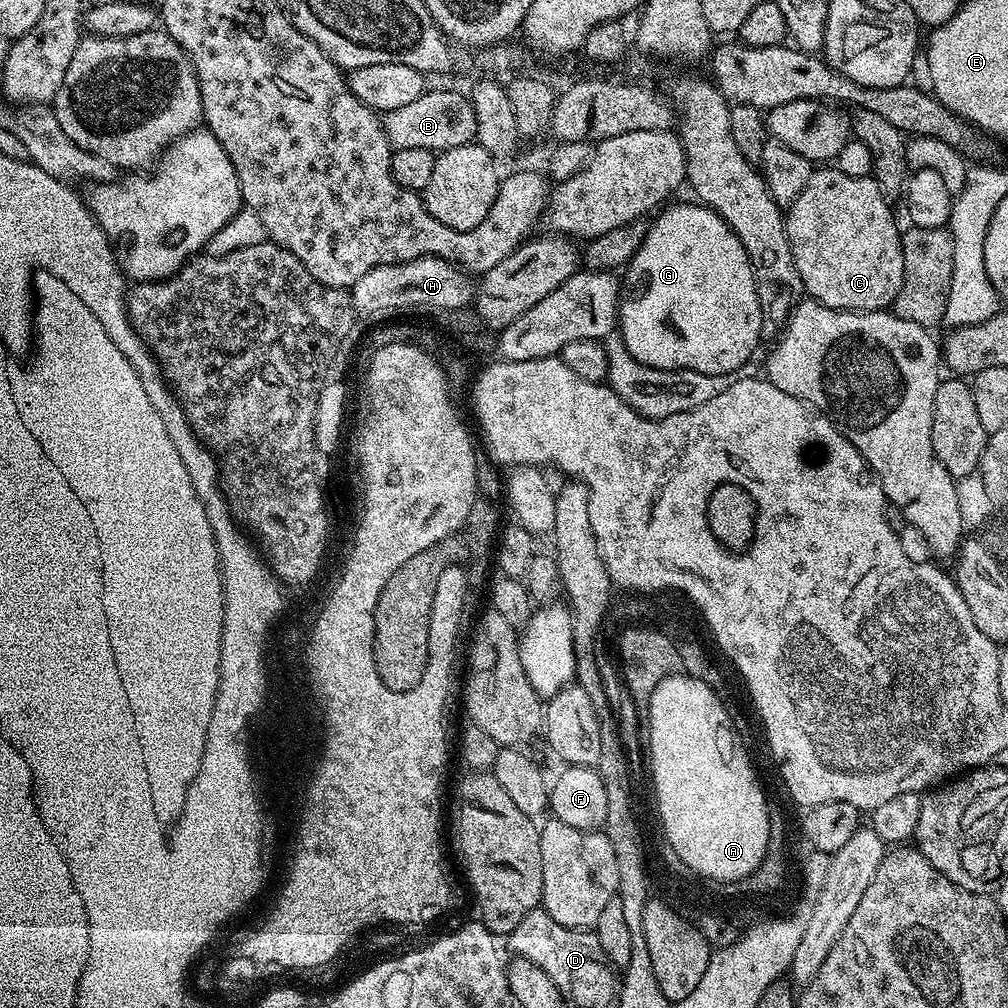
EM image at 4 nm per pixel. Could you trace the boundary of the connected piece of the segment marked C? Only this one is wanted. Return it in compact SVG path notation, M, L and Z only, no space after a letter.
M820 166L813 171L810 182L806 182L802 194L798 194L791 208L787 209L784 225L790 242L792 261L794 266L798 266L798 274L804 283L804 292L817 304L825 304L827 308L838 308L846 312L878 312L891 306L898 290L902 290L902 278L904 277L904 255L900 245L902 232L899 227L896 229L896 220L892 217L891 207L893 208L893 205L880 189L880 183L872 176L850 178L850 174L842 174L835 166Z

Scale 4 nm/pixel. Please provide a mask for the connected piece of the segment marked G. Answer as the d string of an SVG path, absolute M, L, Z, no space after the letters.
M699 202L691 203L669 203L655 213L656 221L648 224L642 246L626 265L630 279L636 280L639 276L644 279L644 292L638 293L633 300L621 299L618 331L630 354L648 367L664 371L684 369L701 374L730 374L751 361L756 347L762 343L760 331L764 319L754 286L752 263L734 230L728 228L714 209Z

